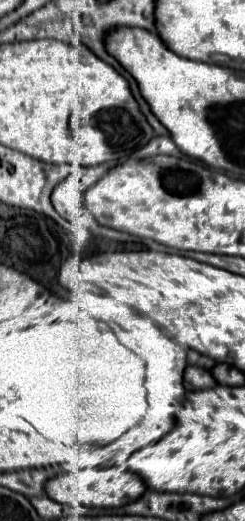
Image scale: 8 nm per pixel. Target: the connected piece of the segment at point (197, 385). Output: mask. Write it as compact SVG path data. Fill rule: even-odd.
M186 366L184 374L182 374L182 386L190 392L190 390L200 390L200 388L212 388L214 386L214 378L210 376L208 370L198 368L198 366Z

